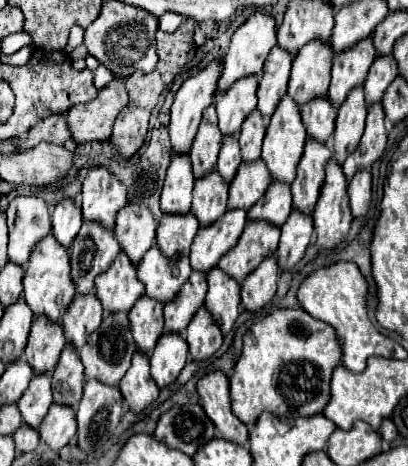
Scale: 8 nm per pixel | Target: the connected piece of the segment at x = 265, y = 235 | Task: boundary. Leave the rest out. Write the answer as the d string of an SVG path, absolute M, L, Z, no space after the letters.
M248 220L238 244L218 262L218 266L242 282L266 256L276 252L280 228L264 220Z

